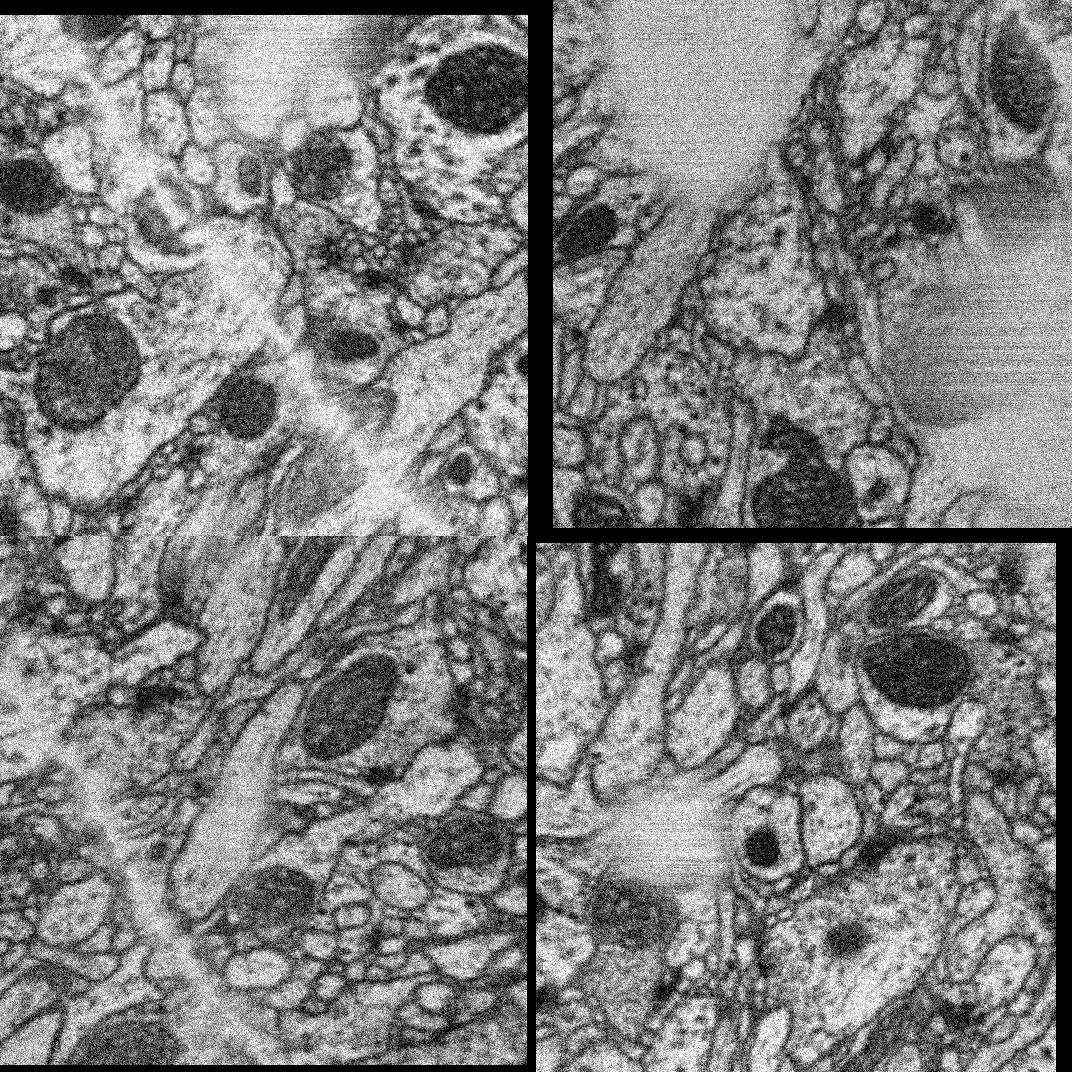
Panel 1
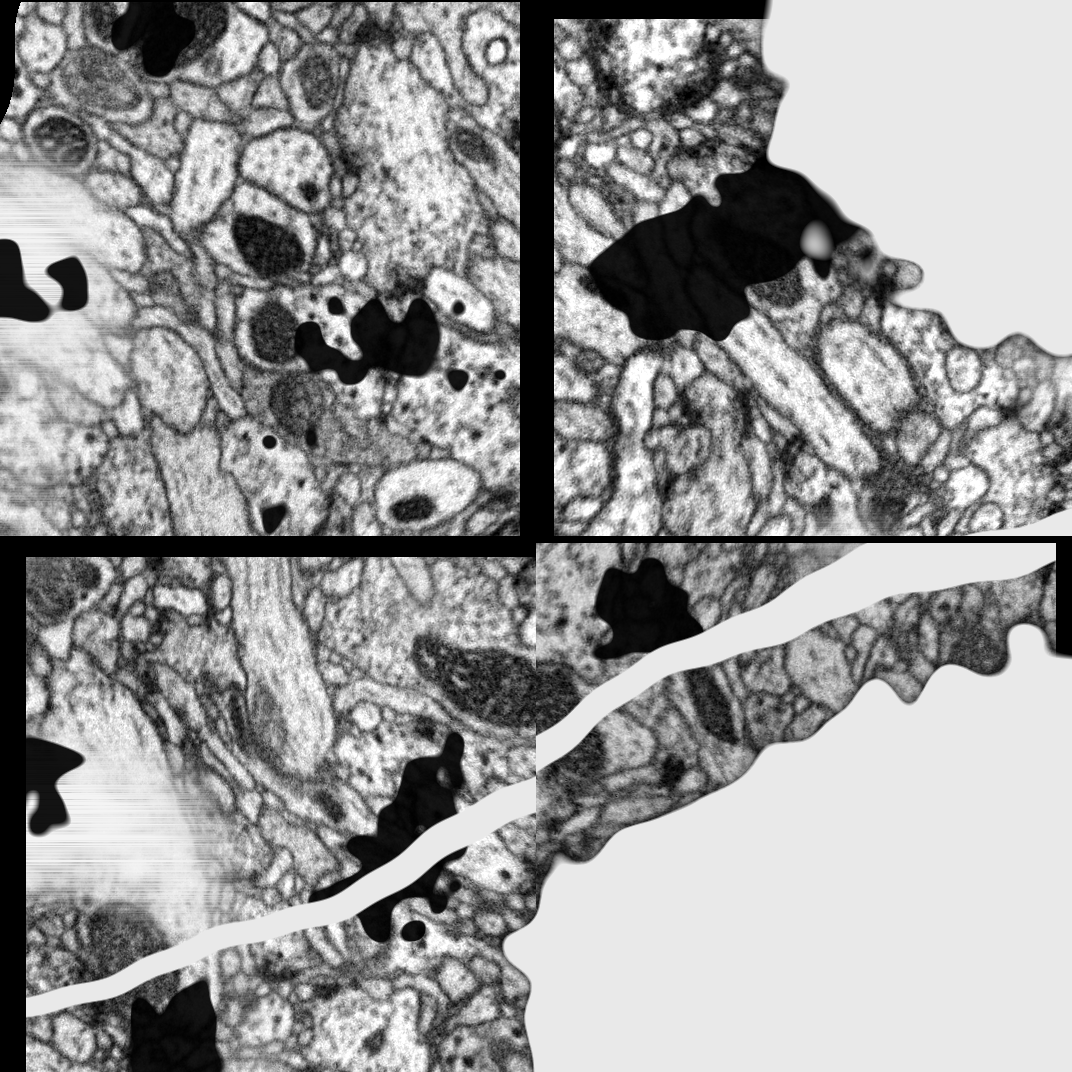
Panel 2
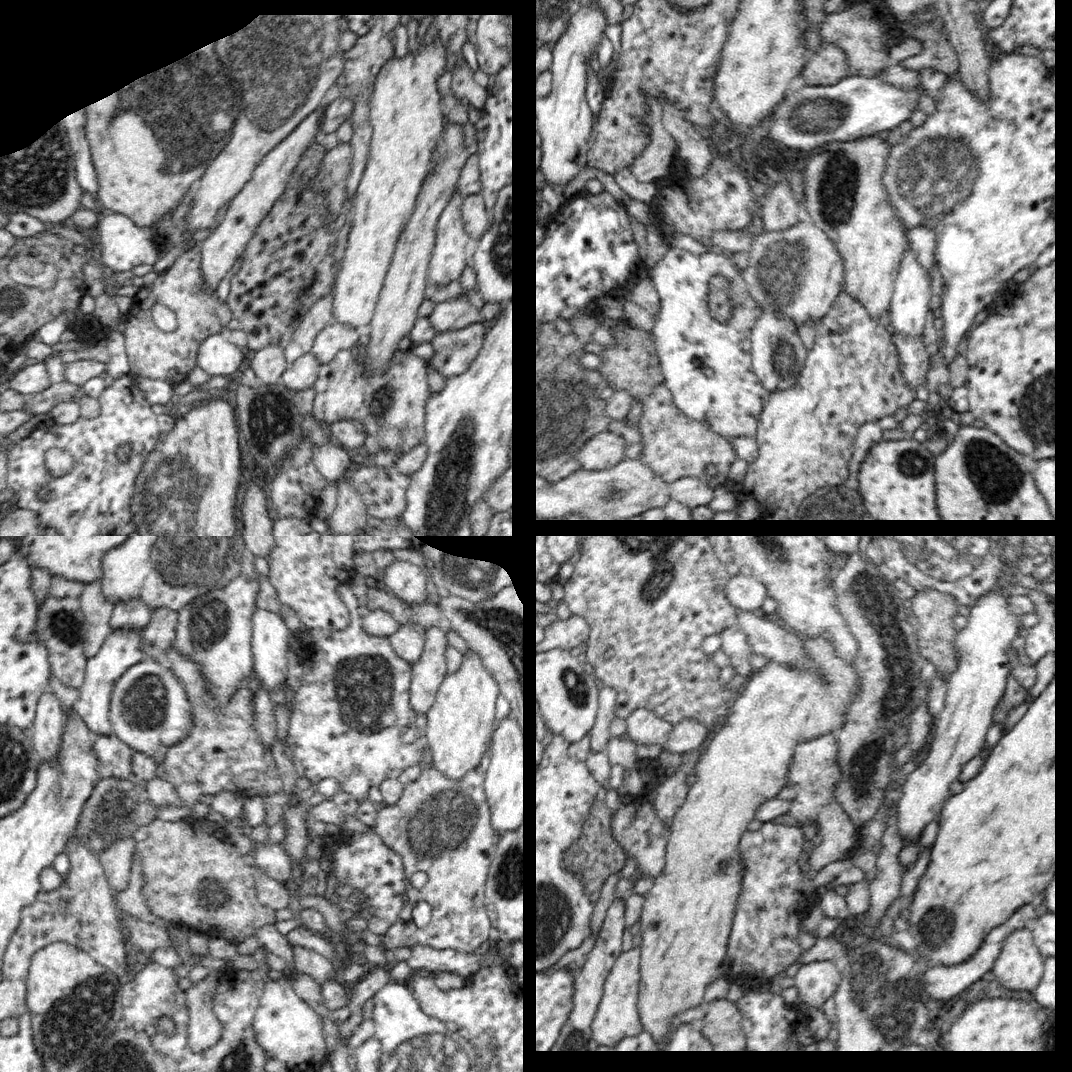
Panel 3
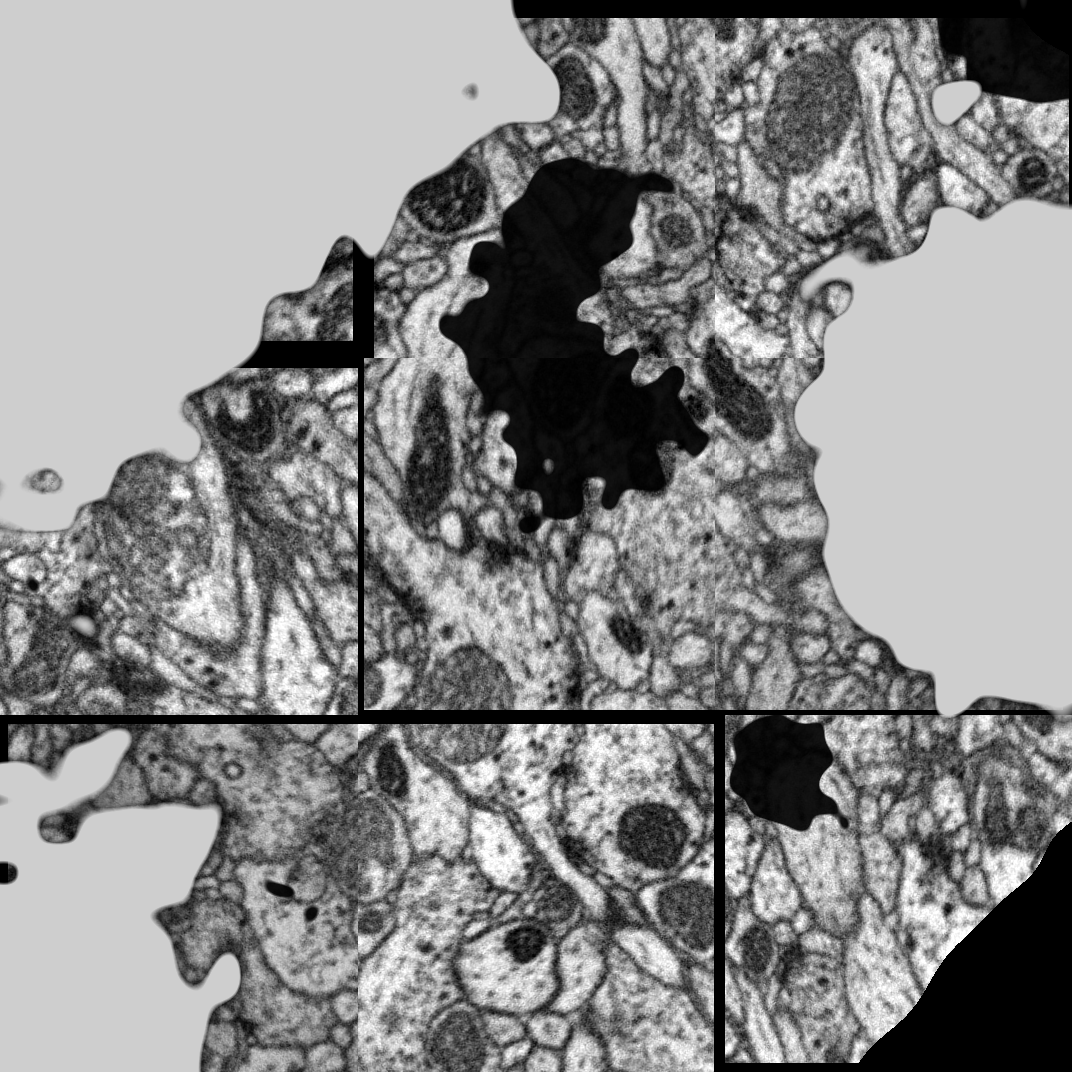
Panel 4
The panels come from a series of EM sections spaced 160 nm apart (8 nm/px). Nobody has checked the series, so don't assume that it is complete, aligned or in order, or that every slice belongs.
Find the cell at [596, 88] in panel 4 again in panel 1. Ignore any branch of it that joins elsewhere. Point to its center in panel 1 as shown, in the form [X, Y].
[880, 480]

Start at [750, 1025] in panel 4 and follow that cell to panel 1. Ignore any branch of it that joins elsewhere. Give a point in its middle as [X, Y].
[766, 824]

